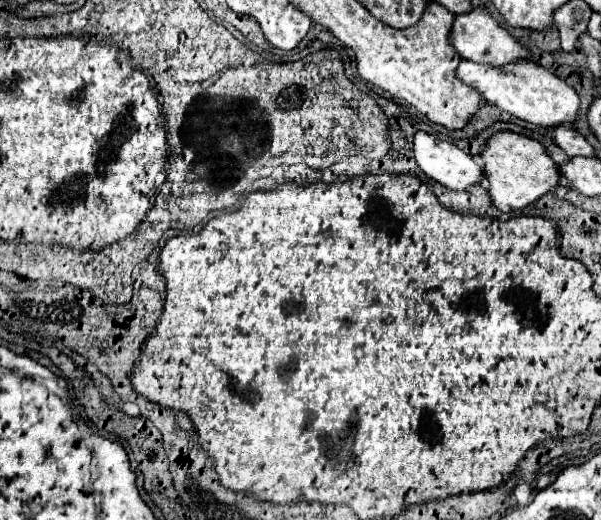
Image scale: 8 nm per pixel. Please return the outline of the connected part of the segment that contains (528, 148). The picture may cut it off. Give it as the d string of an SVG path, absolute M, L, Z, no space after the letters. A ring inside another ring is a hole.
M502 131L496 133L488 145L482 151L482 161L486 161L484 167L484 177L488 185L488 193L492 197L492 203L504 211L504 213L514 213L522 211L528 205L536 203L538 199L546 195L554 195L556 189L560 187L560 171L558 165L552 161L548 155L546 147L526 135Z

